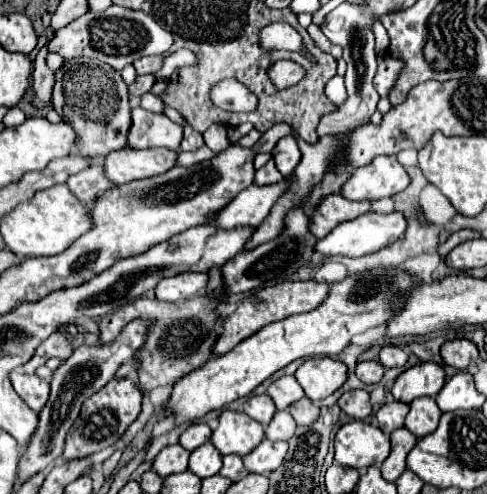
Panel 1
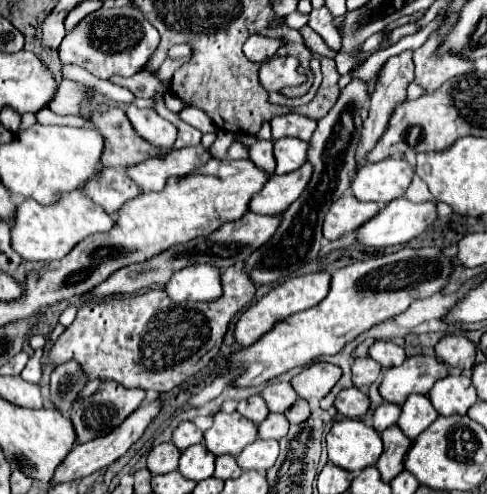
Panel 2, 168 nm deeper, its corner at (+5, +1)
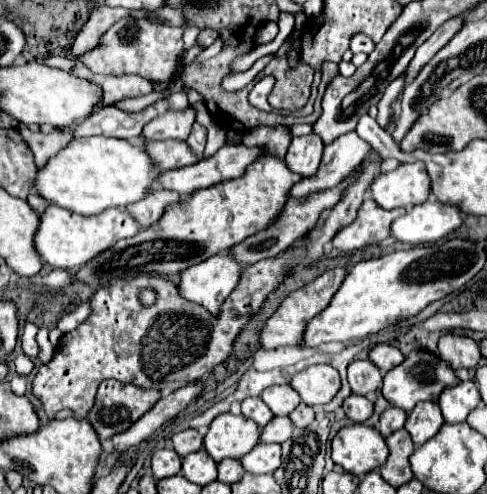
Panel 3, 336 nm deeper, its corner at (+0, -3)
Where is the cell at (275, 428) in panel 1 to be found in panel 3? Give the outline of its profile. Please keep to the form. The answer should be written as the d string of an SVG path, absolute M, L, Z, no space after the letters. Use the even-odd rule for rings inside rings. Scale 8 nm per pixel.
M272 417L272 421L262 429L260 441L262 443L284 443L292 437L292 421L290 417Z

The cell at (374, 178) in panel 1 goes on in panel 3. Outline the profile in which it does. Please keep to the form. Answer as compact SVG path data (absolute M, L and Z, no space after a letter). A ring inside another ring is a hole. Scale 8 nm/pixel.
M422 161L402 163L394 171L380 173L372 183L374 201L384 209L412 209L430 195L430 175Z

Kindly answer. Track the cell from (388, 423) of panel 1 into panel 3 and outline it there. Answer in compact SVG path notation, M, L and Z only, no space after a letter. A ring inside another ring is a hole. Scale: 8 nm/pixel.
M398 407L386 409L386 411L380 415L380 433L382 433L384 437L388 437L390 433L402 429L404 423L406 423L406 417L408 417L406 411L402 411L402 409L398 409Z

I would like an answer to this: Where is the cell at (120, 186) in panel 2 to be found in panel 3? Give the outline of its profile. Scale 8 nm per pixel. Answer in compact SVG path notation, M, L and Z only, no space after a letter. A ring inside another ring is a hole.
M154 189L142 201L138 201L126 209L140 223L140 227L152 227L152 225L156 225L156 221L160 221L160 217L164 215L164 209L168 205L180 203L180 201L182 201L182 197L178 193L172 193L166 189Z

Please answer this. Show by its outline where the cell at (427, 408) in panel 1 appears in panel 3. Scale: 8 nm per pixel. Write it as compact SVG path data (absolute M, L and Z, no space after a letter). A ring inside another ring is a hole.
M422 401L408 415L408 421L406 421L404 429L410 433L414 445L420 447L426 441L430 441L442 425L444 425L444 417L442 417L442 411L440 411L438 403Z

